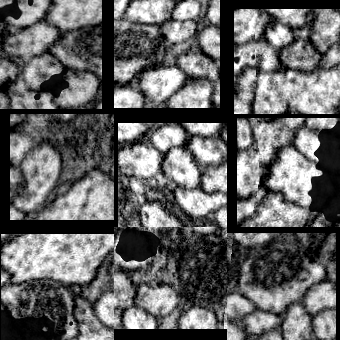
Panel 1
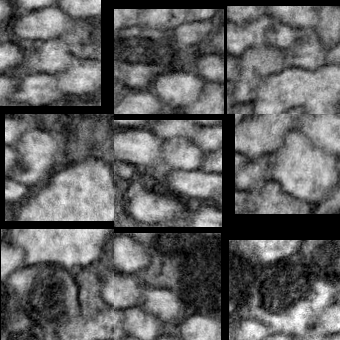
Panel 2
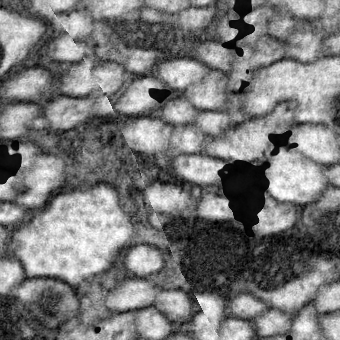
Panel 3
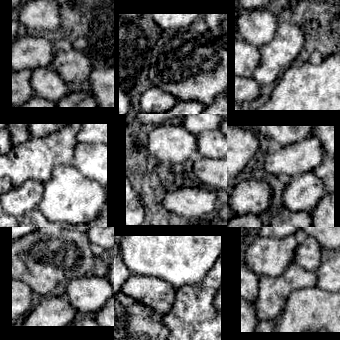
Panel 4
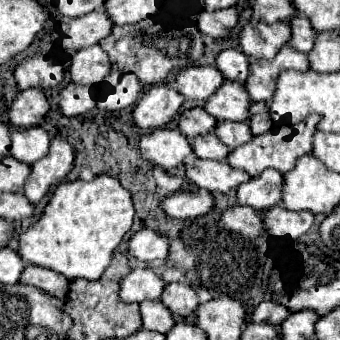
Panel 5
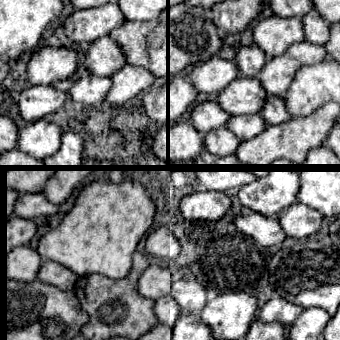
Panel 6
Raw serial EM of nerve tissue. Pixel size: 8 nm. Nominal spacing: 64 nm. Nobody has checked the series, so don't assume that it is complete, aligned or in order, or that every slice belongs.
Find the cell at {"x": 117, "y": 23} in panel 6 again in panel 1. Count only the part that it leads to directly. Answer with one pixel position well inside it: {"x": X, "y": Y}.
{"x": 26, "y": 45}

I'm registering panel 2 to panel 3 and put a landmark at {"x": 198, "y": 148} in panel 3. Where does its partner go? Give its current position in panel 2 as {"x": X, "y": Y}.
{"x": 202, "y": 164}

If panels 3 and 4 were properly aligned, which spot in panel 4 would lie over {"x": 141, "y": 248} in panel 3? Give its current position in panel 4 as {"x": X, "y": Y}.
{"x": 33, "y": 3}

